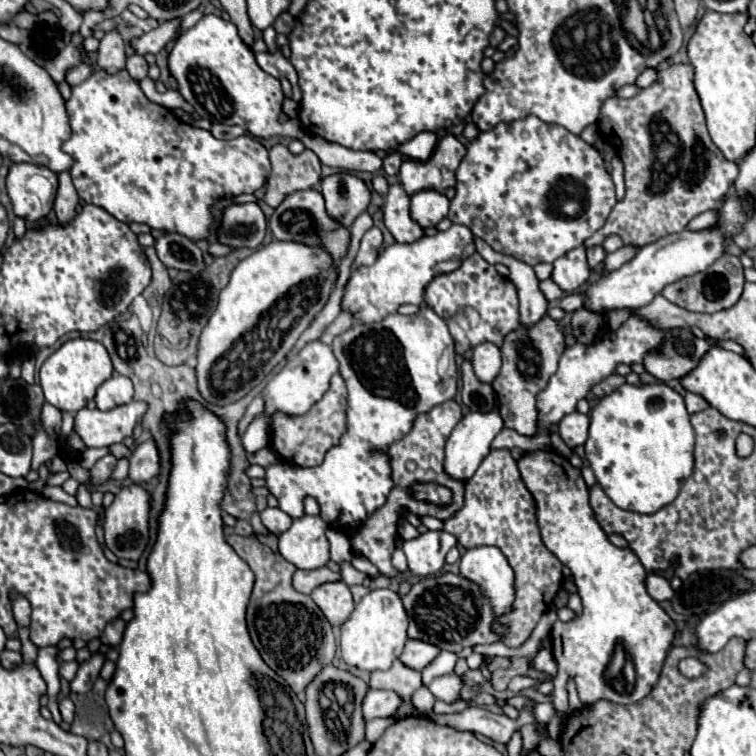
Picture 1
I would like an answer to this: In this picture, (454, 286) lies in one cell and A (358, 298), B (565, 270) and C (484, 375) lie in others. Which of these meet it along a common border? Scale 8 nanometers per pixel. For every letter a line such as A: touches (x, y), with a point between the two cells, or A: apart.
A: touches (444, 273)
B: apart
C: touches (484, 342)

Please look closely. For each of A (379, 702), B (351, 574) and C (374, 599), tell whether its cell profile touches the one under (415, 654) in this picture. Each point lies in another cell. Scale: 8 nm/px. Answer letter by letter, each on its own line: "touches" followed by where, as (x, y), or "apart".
A: apart
B: apart
C: touches (402, 648)

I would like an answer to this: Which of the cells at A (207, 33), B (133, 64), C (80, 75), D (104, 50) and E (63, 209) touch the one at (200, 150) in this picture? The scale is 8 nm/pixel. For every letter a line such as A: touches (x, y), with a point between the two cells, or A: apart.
A: touches (254, 136)
B: touches (131, 75)
C: touches (85, 79)
D: touches (110, 71)
E: touches (73, 184)

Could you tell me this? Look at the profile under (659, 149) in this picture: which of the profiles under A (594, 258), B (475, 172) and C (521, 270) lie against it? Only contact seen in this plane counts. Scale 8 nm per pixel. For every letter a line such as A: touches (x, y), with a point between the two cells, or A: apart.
A: touches (594, 245)
B: touches (602, 226)
C: apart

